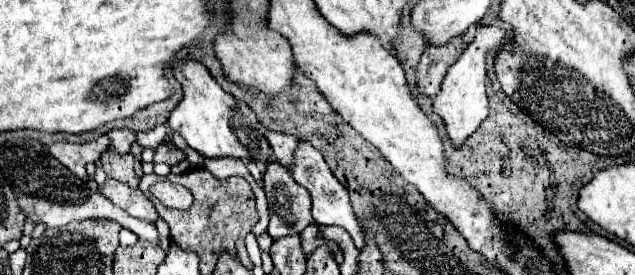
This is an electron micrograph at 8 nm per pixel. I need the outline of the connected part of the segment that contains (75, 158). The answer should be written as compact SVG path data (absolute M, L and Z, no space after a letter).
M106 135L98 137L96 141L82 143L82 145L54 143L50 147L50 155L56 157L64 167L68 167L78 179L82 179L86 183L88 181L86 165L88 163L96 163L100 159L100 155L108 149L108 145L110 145L110 141L108 141Z

